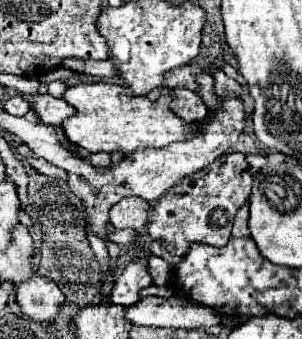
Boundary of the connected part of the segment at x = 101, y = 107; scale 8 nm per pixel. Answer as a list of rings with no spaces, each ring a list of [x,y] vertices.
[[[80,82],[66,90],[64,100],[76,108],[76,116],[64,120],[62,128],[72,144],[88,152],[122,152],[130,156],[136,148],[164,148],[176,140],[188,140],[200,134],[200,122],[180,120],[180,116],[170,110],[172,92],[168,88],[162,90],[156,102],[150,102],[146,96],[126,94],[126,88],[118,84]]]

